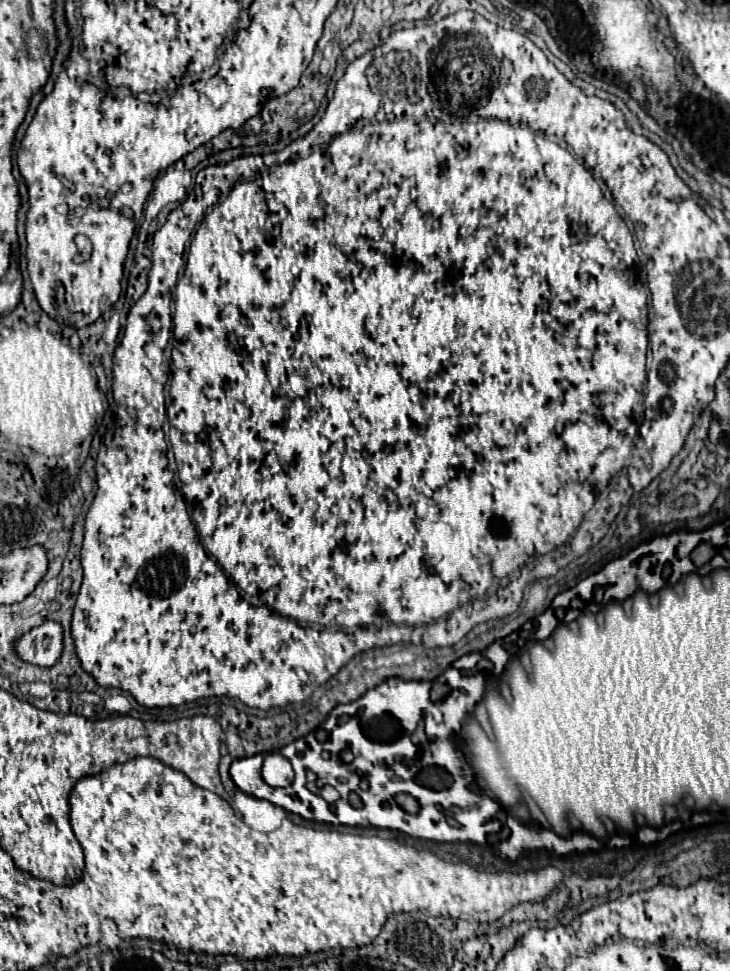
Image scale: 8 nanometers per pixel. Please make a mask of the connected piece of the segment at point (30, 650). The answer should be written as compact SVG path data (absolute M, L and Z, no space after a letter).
M55 620L43 622L41 626L23 634L17 642L17 652L25 662L37 666L53 666L63 654L63 626Z

